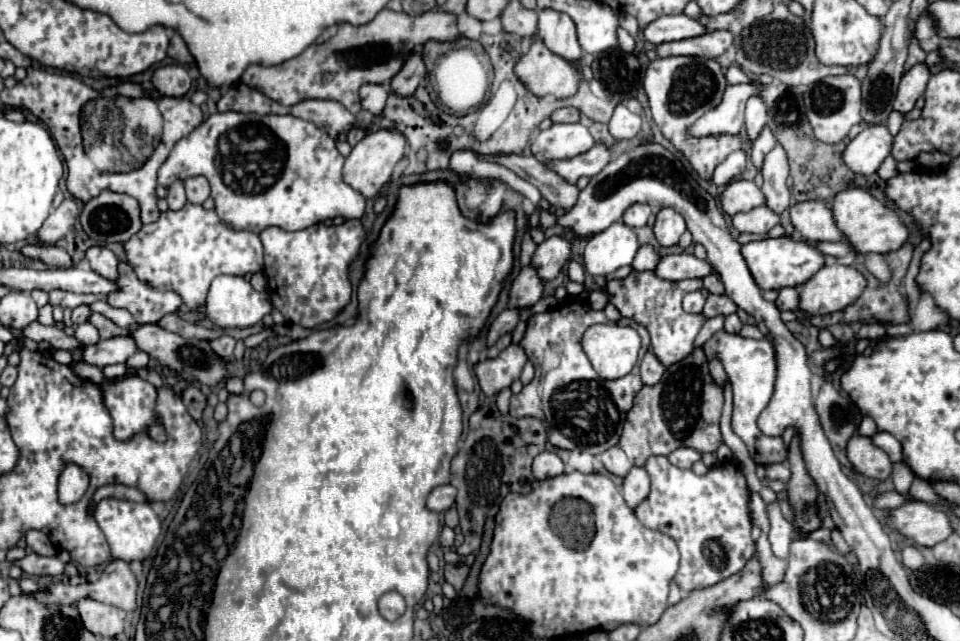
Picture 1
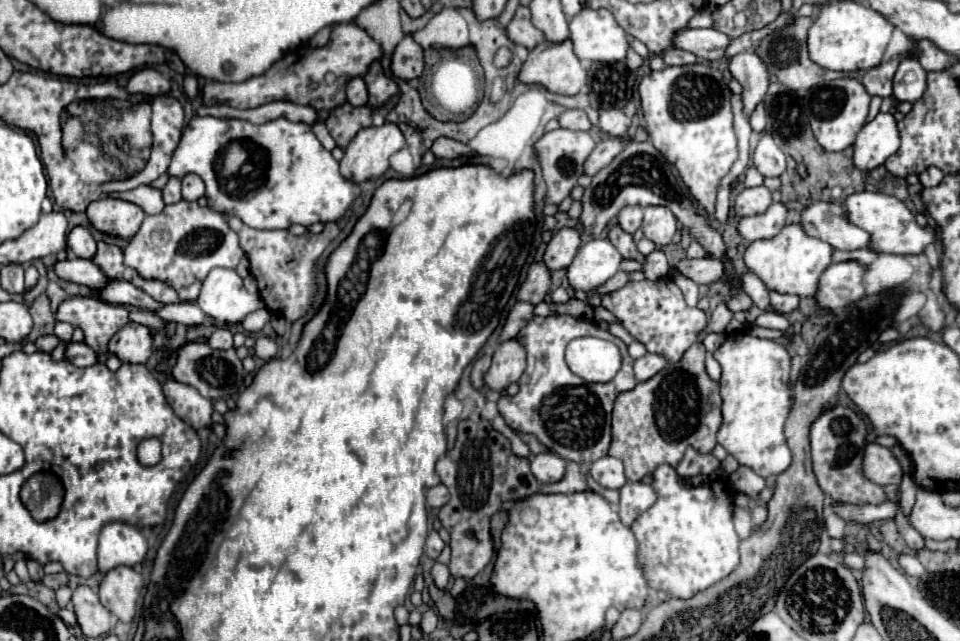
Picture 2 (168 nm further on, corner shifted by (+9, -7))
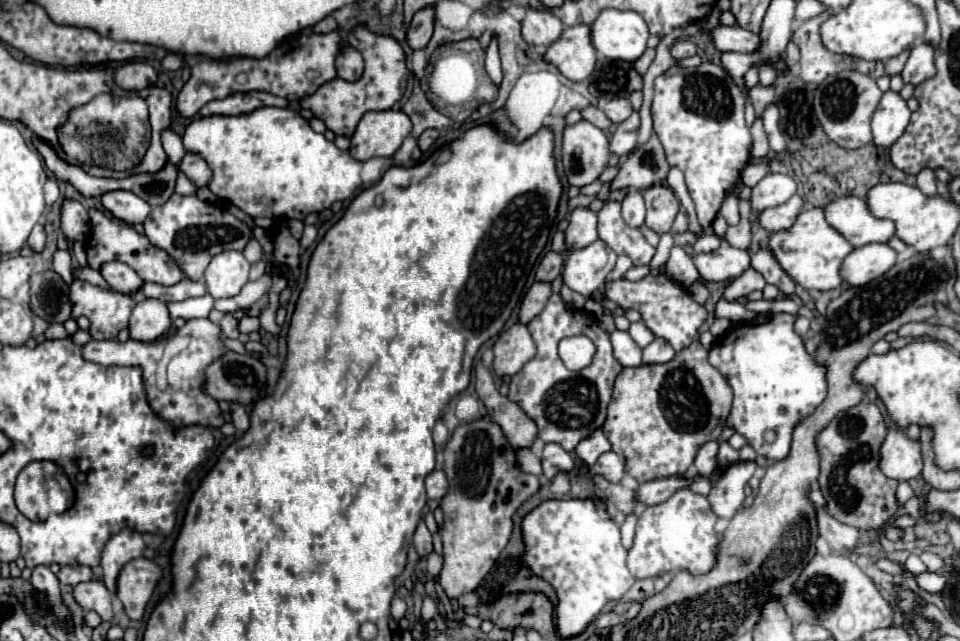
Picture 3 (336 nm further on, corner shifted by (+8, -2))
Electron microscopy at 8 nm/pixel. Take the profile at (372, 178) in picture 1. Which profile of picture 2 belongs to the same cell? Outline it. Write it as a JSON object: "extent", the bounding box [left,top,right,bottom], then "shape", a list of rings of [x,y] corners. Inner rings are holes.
{"extent":[340,123,404,183],"shape":[[[394,123],[366,127],[346,147],[340,161],[340,173],[354,183],[364,183],[370,177],[380,177],[390,167],[388,159],[402,147],[404,135]]]}

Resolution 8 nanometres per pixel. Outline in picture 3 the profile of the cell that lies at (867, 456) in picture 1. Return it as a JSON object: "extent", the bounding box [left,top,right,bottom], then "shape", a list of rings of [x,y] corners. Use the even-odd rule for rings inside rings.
{"extent":[879,426,921,480],"shape":[[[891,426],[879,450],[879,470],[893,480],[911,480],[921,468],[921,442],[911,442],[905,430]]]}

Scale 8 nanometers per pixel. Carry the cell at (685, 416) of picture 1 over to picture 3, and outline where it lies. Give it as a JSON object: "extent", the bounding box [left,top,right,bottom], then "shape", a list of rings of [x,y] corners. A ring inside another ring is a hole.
{"extent":[603,340,731,482],"shape":[[[693,340],[667,364],[623,368],[613,388],[603,432],[613,452],[627,458],[627,472],[637,482],[685,474],[697,450],[721,436],[731,398],[731,386],[709,364],[701,342]]]}

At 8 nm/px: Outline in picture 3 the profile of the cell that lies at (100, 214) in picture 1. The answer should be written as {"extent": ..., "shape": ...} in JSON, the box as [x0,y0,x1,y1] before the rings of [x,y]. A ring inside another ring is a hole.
{"extent":[101,190,151,226],"shape":[[[115,190],[115,192],[103,194],[101,204],[115,218],[119,218],[131,226],[141,224],[151,212],[151,206],[145,200],[141,200],[133,192],[125,192],[125,190]]]}

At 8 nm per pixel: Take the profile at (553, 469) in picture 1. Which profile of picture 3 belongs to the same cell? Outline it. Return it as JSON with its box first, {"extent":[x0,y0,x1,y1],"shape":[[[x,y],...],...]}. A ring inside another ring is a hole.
{"extent":[541,444,573,480],"shape":[[[545,444],[541,464],[543,464],[543,476],[547,480],[551,480],[559,472],[571,472],[573,470],[571,454],[557,444]]]}

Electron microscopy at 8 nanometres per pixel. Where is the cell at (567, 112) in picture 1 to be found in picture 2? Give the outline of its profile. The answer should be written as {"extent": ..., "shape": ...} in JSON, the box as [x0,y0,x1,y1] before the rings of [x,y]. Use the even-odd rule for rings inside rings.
{"extent":[558,109,592,131],"shape":[[[568,109],[558,117],[558,121],[566,129],[578,129],[578,131],[590,131],[592,129],[592,123],[590,123],[586,111],[582,111],[582,109]]]}

